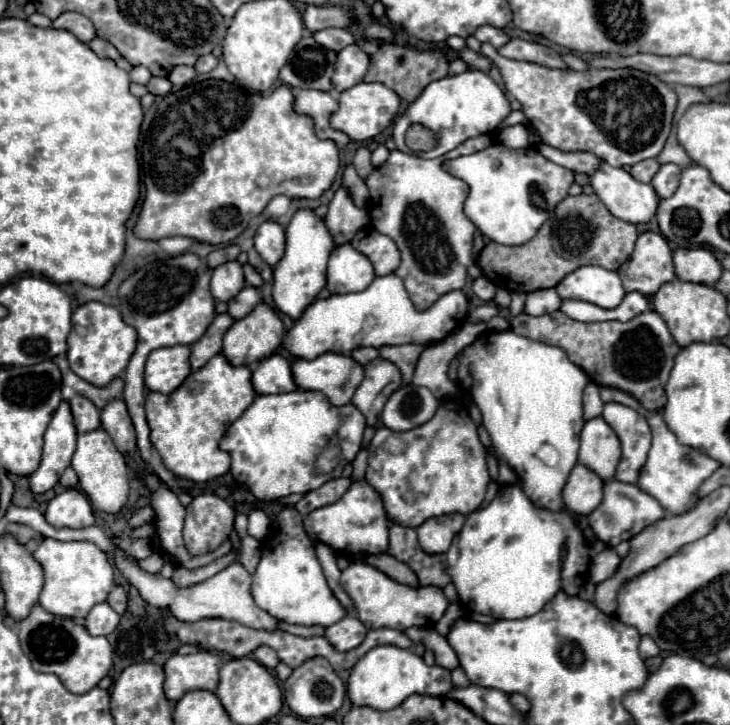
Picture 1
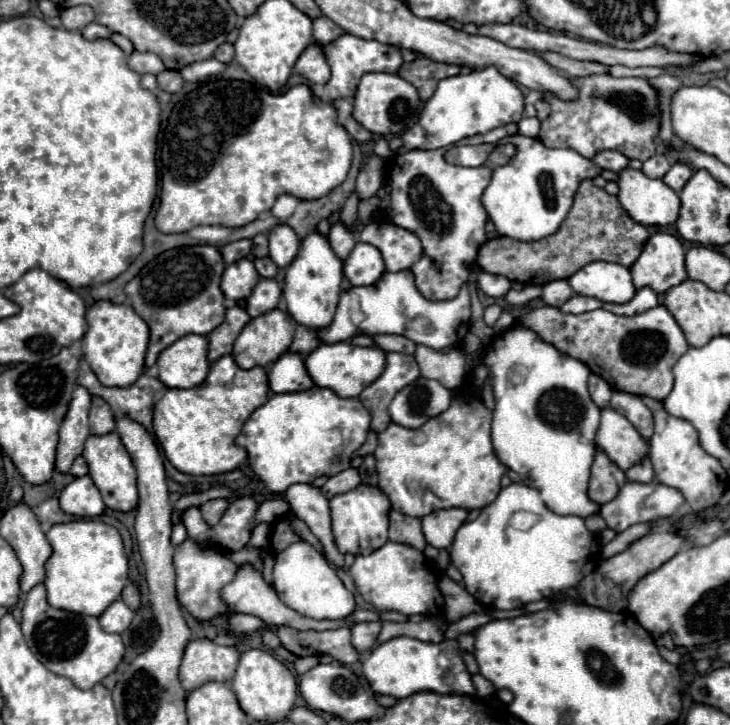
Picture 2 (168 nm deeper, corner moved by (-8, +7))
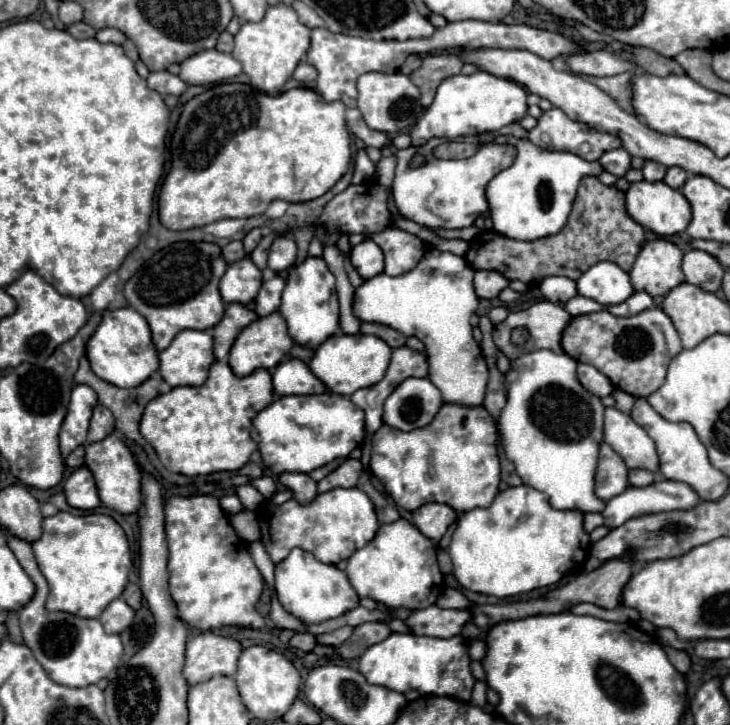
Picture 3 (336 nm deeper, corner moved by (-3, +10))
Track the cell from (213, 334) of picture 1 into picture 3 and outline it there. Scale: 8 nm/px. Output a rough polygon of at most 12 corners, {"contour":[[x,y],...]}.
{"contour":[[240,303],[226,307],[224,319],[210,331],[214,355],[228,361],[238,333],[258,319]]}

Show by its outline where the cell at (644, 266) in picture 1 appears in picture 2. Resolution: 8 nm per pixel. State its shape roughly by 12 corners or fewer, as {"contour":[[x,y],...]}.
{"contour":[[655,232],[631,266],[637,290],[657,294],[687,278],[685,250]]}

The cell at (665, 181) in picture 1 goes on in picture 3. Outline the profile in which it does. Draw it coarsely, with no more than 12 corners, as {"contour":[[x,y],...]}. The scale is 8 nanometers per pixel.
{"contour":[[670,167],[664,183],[682,189],[688,179],[684,169]]}

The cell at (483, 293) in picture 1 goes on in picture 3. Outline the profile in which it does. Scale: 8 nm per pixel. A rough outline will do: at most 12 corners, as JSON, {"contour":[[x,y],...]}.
{"contour":[[476,271],[474,289],[494,299],[508,279],[496,271]]}

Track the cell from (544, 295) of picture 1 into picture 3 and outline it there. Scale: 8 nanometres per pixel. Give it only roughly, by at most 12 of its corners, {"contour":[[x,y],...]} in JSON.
{"contour":[[546,277],[540,291],[548,301],[564,305],[578,295],[576,281]]}

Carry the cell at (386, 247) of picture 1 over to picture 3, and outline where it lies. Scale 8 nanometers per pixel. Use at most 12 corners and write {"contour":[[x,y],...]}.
{"contour":[[396,227],[372,239],[384,251],[384,273],[414,269],[426,253],[422,239]]}

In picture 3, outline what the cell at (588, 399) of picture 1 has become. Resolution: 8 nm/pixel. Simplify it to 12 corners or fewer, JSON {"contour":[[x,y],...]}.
{"contour":[[578,363],[578,381],[596,397],[614,391],[612,381],[598,369]]}

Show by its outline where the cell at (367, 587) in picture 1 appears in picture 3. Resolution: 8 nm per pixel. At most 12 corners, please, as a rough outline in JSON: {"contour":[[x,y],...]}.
{"contour":[[384,523],[348,559],[360,597],[424,609],[444,591],[436,543]]}

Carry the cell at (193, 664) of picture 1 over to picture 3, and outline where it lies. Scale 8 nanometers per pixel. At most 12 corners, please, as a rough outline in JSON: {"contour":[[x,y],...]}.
{"contour":[[216,633],[188,641],[188,685],[232,677],[240,643]]}

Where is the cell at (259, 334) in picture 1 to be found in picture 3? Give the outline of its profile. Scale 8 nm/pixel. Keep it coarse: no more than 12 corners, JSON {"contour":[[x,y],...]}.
{"contour":[[278,311],[254,321],[232,345],[238,377],[274,369],[294,341]]}

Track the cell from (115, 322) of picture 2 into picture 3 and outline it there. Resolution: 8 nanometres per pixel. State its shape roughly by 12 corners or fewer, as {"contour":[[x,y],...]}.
{"contour":[[104,313],[86,345],[94,373],[138,387],[158,369],[146,319]]}

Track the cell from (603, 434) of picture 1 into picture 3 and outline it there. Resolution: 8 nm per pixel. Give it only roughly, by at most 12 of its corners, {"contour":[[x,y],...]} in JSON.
{"contour":[[606,409],[604,441],[630,469],[658,473],[654,441],[630,415]]}

